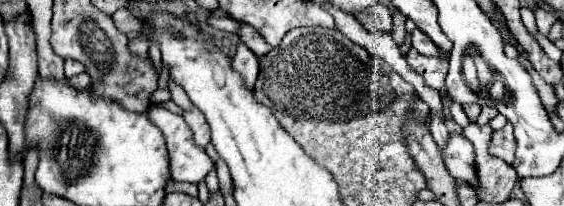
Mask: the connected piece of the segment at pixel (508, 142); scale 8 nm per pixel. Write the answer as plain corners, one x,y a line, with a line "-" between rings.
505,124
503,130
497,130
493,132
493,138
491,138
491,146
489,146
489,152
501,160
505,160
507,164
513,164
513,158
515,158
515,136
513,136
513,124

